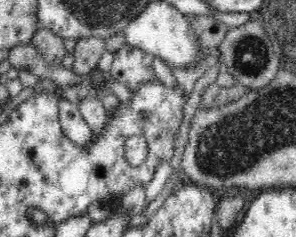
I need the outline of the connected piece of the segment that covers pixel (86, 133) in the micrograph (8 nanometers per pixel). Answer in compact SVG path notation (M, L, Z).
M60 98L59 114L63 133L69 140L81 147L86 146L93 141L93 130L85 126L82 114L76 109L71 101Z

